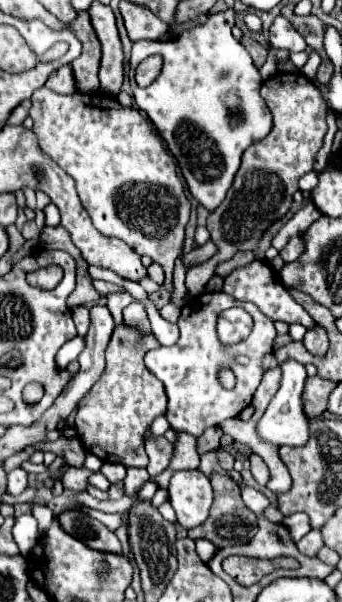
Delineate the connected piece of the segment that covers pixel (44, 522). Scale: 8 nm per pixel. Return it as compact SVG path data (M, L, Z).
M28 502L32 507L32 515L38 522L38 530L41 535L45 534L50 528L54 518L53 512L46 505L39 505L33 502Z

